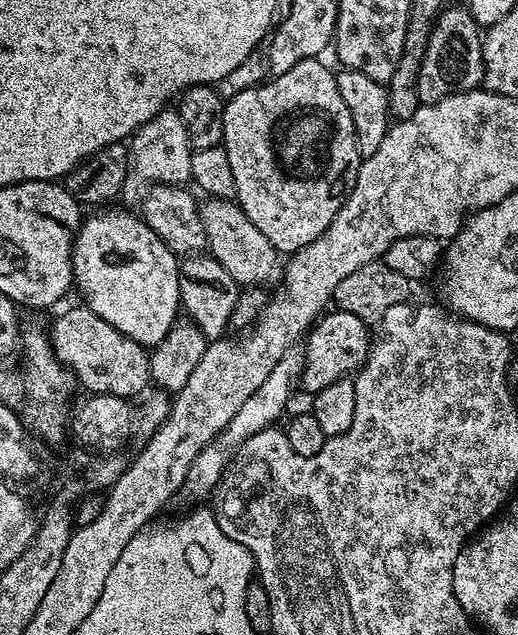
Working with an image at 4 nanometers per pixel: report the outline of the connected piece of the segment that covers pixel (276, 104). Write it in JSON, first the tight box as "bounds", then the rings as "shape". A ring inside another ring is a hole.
{"bounds":[222,58,362,253],"shape":[[[319,58],[298,61],[298,65],[294,65],[294,69],[289,69],[287,73],[282,73],[282,77],[269,79],[267,83],[261,83],[259,87],[242,89],[224,105],[225,129],[222,146],[226,157],[230,157],[230,169],[234,172],[235,202],[239,203],[246,217],[250,217],[250,221],[254,221],[256,228],[266,236],[266,241],[270,241],[270,245],[274,245],[274,249],[281,253],[291,253],[302,249],[310,245],[310,241],[326,233],[330,221],[334,221],[338,209],[342,209],[342,205],[348,200],[348,194],[352,192],[352,186],[358,177],[358,169],[362,162],[354,137],[354,121],[350,121],[350,109],[346,109],[346,101],[342,101],[342,93],[338,93],[333,68],[330,69],[320,62],[324,61]]]}

